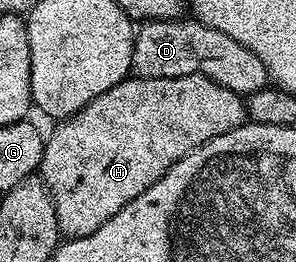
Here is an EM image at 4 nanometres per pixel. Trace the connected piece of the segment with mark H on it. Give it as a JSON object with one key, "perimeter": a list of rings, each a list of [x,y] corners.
{"perimeter":[[[202,75],[170,79],[127,77],[119,85],[107,89],[107,93],[99,93],[99,97],[79,113],[60,120],[54,126],[57,128],[48,132],[45,141],[39,174],[55,201],[55,217],[62,236],[78,239],[95,233],[95,229],[111,221],[123,205],[151,189],[171,165],[183,161],[187,153],[199,149],[207,141],[231,133],[231,129],[241,126],[246,119],[245,99]]]}

